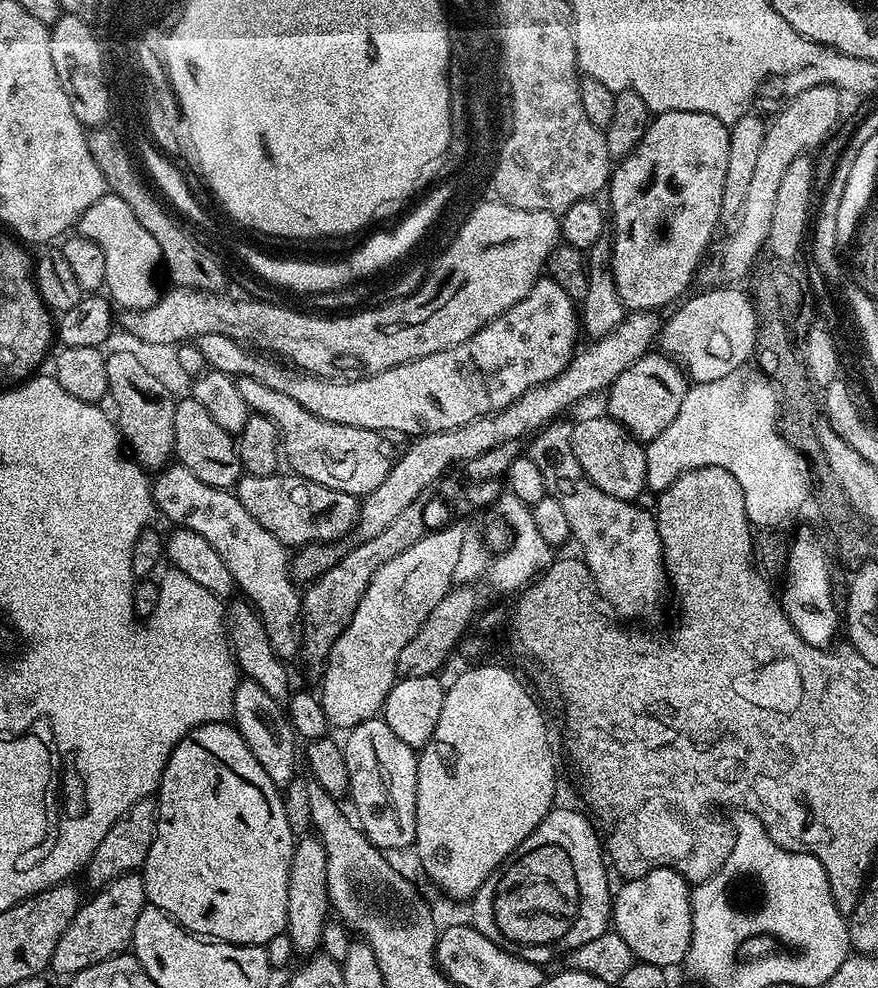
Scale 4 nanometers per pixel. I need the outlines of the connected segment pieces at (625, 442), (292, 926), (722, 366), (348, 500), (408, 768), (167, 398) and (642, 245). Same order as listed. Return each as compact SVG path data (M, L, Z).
M607 414L601 416L592 416L589 420L584 420L581 424L578 422L572 424L572 449L578 458L578 462L582 466L584 476L590 482L594 482L594 486L598 486L598 490L602 490L606 494L610 494L619 500L629 502L637 499L636 495L640 491L645 491L647 482L646 470L646 452L645 445L641 441L636 440L633 436Z
M309 834L295 841L286 890L286 914L288 927L286 935L290 938L297 953L312 954L320 948L322 930L330 919L328 903L328 883L326 882L326 850L319 836Z
M712 286L707 290L709 292L700 292L697 296L689 295L675 309L677 312L663 321L658 337L659 351L669 360L679 361L689 381L695 383L713 382L733 374L745 367L756 351L753 297L749 293L747 296L740 286Z
M295 474L275 476L241 475L234 494L250 513L278 542L289 549L299 550L306 544L331 544L340 542L348 531L357 527L361 501L342 490L330 490L330 486L318 486Z
M382 718L374 720L367 720L358 726L347 729L346 735L343 737L342 747L344 750L344 757L346 758L346 770L348 771L348 796L354 807L358 808L354 812L355 819L358 821L358 827L361 832L367 836L370 843L375 848L383 850L385 853L393 854L399 848L411 849L416 842L416 787L418 786L418 766L416 765L418 759L417 749L406 746L406 742L402 742L402 738L397 738L394 730L390 730L390 726L386 726L386 722Z
M108 352L106 356L106 378L108 396L116 403L114 420L118 425L123 443L130 449L137 464L145 470L159 470L169 463L174 456L174 410L177 397L144 365L140 356L132 352Z
M661 112L651 117L646 134L642 138L642 142L638 142L636 149L629 156L623 157L613 167L606 189L609 204L607 204L607 207L610 209L611 270L614 286L618 286L618 294L622 298L625 309L634 312L656 312L661 310L660 308L666 307L667 304L673 303L672 305L675 305L689 291L687 288L692 284L692 275L695 272L697 275L698 269L709 251L708 243L711 242L712 235L716 232L716 223L722 219L720 207L722 206L722 190L726 182L728 133L729 129L724 123L710 114L702 114L701 112Z

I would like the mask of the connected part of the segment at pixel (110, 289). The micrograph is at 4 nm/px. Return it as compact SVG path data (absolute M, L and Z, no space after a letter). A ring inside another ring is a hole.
M106 194L94 202L82 214L78 222L79 235L96 240L106 258L107 295L117 309L129 312L141 312L160 299L162 288L156 285L156 271L161 271L160 247L154 242L154 234L138 222L134 210L122 202L122 198L115 194Z

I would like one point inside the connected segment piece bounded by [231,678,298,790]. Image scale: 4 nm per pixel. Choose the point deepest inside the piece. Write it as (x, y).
(263, 722)

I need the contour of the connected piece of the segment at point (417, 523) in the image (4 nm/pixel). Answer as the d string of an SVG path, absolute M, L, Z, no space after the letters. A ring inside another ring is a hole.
M423 499L415 500L413 504L406 506L406 510L402 510L402 514L398 514L398 518L394 518L394 522L390 522L390 526L382 530L382 534L374 534L374 538L356 542L349 552L345 551L340 559L334 562L334 566L330 566L330 570L319 573L303 589L300 598L300 656L302 660L308 664L317 664L317 666L327 661L334 642L340 637L342 630L346 630L346 626L352 620L354 610L358 610L358 602L362 602L362 594L366 594L366 586L370 586L370 578L374 578L378 566L386 566L390 558L402 554L402 550L414 546L414 542L418 542L426 535L423 524L424 506Z

